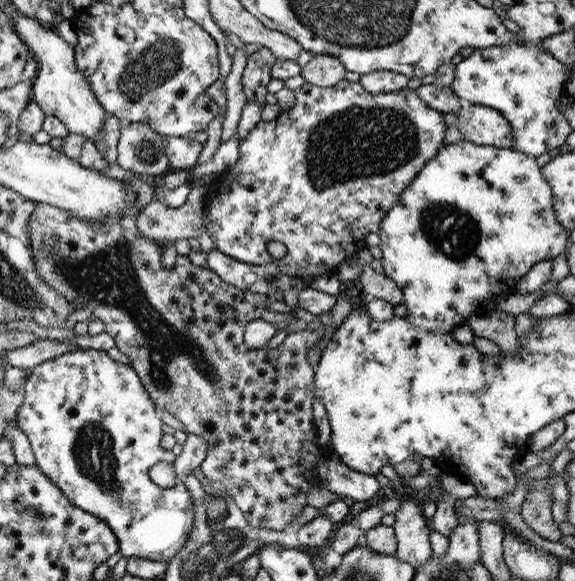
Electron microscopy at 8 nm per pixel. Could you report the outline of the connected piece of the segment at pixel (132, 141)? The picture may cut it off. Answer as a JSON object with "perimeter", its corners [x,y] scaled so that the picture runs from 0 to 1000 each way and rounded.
{"perimeter":[[[228,210],[209,222],[200,282],[259,310],[280,305],[296,294],[285,243],[285,236],[252,212]]]}

